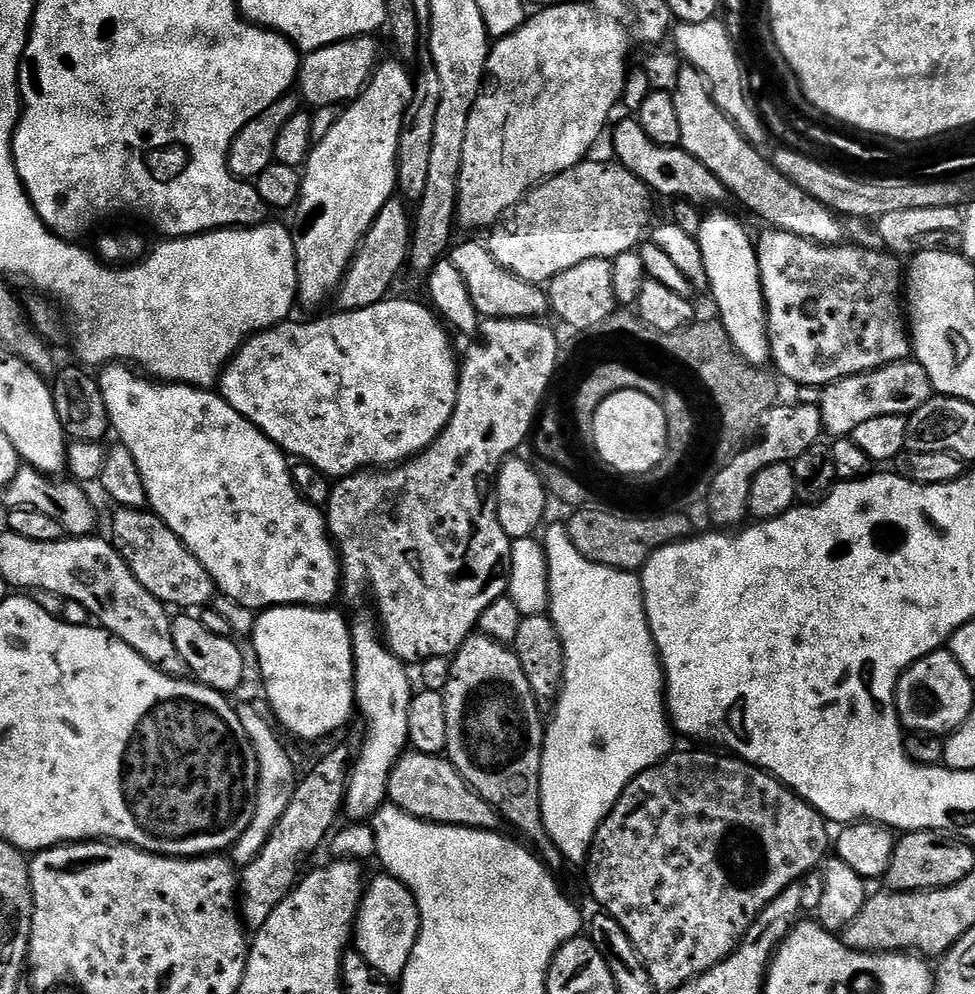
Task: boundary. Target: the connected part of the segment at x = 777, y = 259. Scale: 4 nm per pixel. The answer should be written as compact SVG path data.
M766 230L758 238L758 251L760 253L760 277L762 278L762 290L764 301L768 307L768 337L772 347L771 363L788 380L796 384L805 384L808 388L823 389L836 380L841 380L854 374L873 372L887 364L893 364L899 360L909 359L914 345L910 339L910 324L906 319L906 308L902 303L902 264L897 257L887 250L875 252L869 248L857 248L851 242L842 244L815 244L809 240L798 238L794 234L786 234L775 230Z

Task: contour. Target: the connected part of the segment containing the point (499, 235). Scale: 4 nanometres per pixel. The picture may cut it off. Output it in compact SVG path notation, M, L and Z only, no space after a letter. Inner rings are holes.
M586 158L578 166L574 166L570 170L566 170L562 174L558 174L554 178L550 178L545 184L539 184L536 188L525 196L523 202L517 204L514 211L499 226L491 229L492 237L486 240L488 249L494 254L494 258L498 258L498 262L502 262L502 266L506 266L506 270L510 270L514 274L518 274L518 278L522 278L531 284L547 285L558 274L563 274L566 270L571 270L573 266L578 266L578 262L586 262L587 260L615 260L618 254L626 254L627 252L639 249L640 245L645 243L646 237L650 232L652 220L652 200L653 193L643 182L634 174L630 174L630 170L626 170L618 162L607 164L604 160L592 160Z

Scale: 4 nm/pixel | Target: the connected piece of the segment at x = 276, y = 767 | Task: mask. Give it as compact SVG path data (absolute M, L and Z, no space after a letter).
M251 702L237 703L236 713L242 718L242 726L246 730L246 734L254 746L254 754L258 758L256 801L260 803L260 812L254 812L250 826L246 828L246 832L230 850L233 863L243 868L261 852L262 847L269 840L270 834L273 833L274 826L278 824L278 819L285 814L286 806L294 798L294 790L298 783L298 771L296 772L296 764L292 761L291 754L284 749L283 742L276 737L277 729L269 720L257 715Z

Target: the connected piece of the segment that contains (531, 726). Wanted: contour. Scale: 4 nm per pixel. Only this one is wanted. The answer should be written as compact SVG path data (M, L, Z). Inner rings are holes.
M473 634L451 657L452 669L444 688L446 702L446 759L462 774L462 778L500 815L505 825L517 828L523 839L538 853L545 865L561 863L560 848L550 838L542 818L540 801L540 775L544 753L545 717L540 717L541 701L537 700L522 662L509 645L500 644L494 638Z

